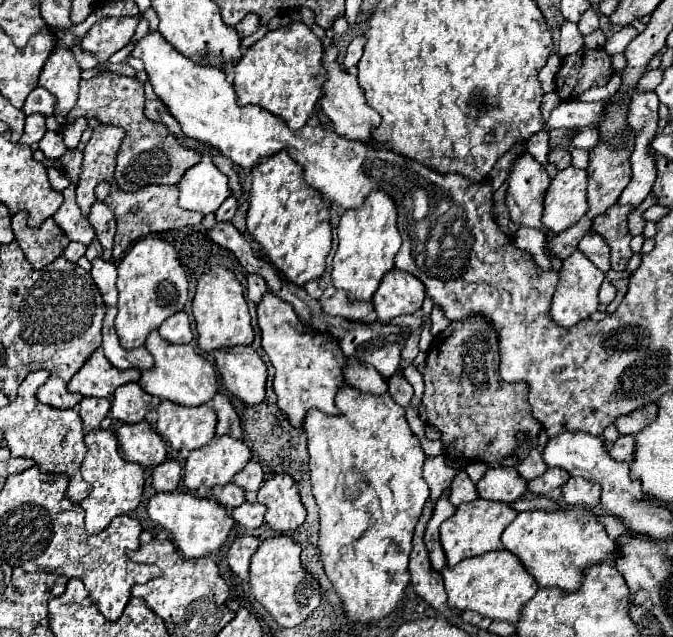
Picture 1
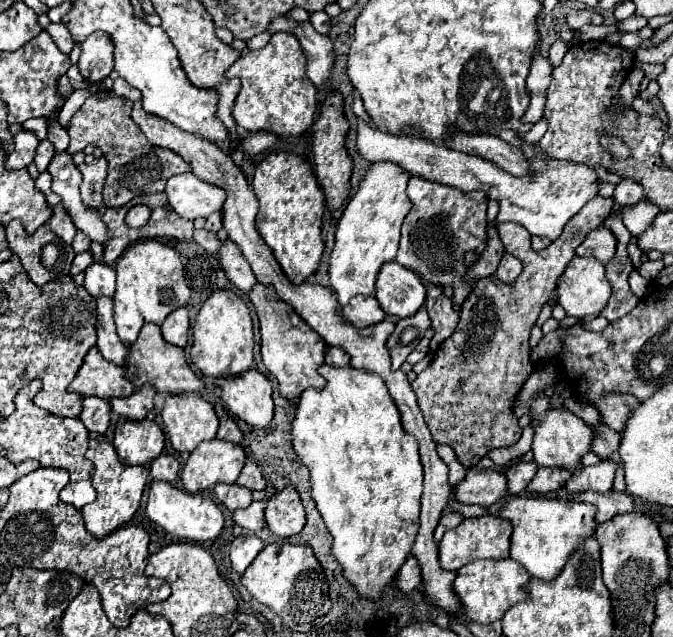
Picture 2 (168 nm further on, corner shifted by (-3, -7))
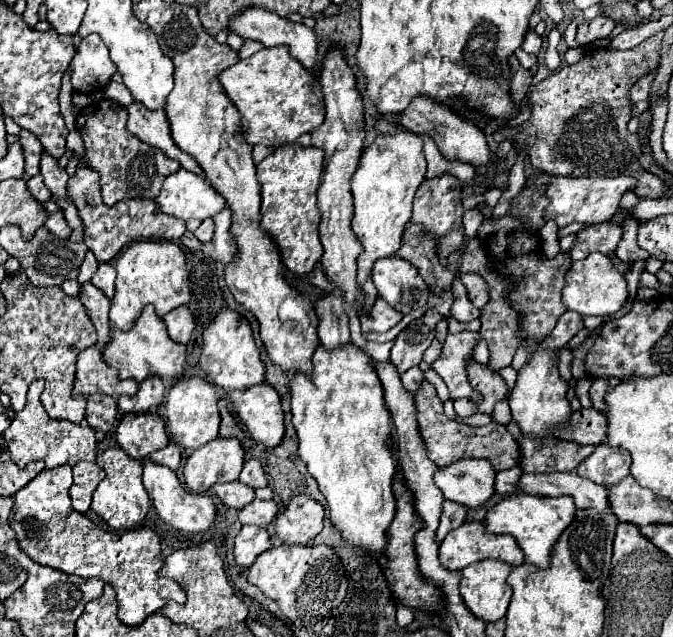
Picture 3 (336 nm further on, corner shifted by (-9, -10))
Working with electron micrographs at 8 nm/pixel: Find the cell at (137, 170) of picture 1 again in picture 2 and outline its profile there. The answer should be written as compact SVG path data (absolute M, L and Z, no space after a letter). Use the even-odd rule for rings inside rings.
M100 91L92 93L84 101L84 105L72 115L68 125L68 153L76 153L86 145L94 145L102 149L104 157L108 159L108 179L104 183L104 203L108 207L122 207L134 197L164 191L170 177L190 171L188 163L184 163L184 159L180 159L180 155L176 155L174 151L152 147L140 127L136 127L130 113L132 101L116 95L114 91Z

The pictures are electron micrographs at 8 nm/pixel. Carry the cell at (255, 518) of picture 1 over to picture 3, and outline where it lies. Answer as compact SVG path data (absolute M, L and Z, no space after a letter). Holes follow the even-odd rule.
M252 500L242 510L238 510L238 518L242 524L256 524L256 526L268 526L278 512L278 506L274 500Z

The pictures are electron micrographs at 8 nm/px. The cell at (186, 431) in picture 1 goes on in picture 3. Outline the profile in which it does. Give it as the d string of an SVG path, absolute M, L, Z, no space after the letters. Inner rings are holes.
M198 376L178 378L172 384L168 398L166 398L166 420L168 420L168 432L170 432L172 440L182 448L196 450L202 444L218 438L220 414L218 414L216 386Z

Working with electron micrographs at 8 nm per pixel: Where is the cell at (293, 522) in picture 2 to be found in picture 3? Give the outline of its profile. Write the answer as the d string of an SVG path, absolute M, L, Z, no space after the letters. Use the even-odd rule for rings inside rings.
M306 494L294 496L286 512L276 518L276 532L284 544L308 544L320 534L324 506Z

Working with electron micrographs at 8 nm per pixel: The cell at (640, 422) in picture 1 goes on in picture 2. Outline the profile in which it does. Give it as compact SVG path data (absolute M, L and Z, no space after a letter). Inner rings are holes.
M606 395L596 403L604 423L618 433L624 433L624 423L628 423L628 415L640 407L640 401L632 395Z

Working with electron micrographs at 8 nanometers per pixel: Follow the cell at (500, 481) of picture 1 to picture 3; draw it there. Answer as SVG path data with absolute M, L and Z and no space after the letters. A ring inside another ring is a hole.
M458 460L438 468L434 482L446 500L466 508L482 506L494 494L494 468L486 460Z

